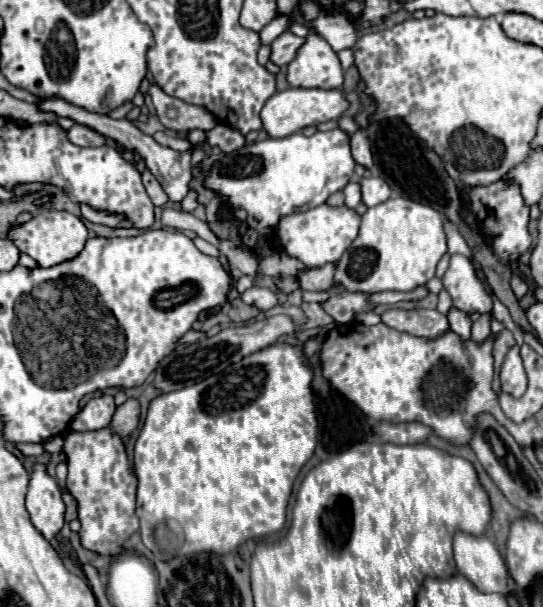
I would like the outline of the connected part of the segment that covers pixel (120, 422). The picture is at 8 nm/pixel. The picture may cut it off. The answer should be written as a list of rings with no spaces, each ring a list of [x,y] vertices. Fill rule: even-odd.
[[[128,399],[124,405],[120,405],[112,417],[112,431],[120,437],[128,437],[140,421],[140,403],[136,399]]]

